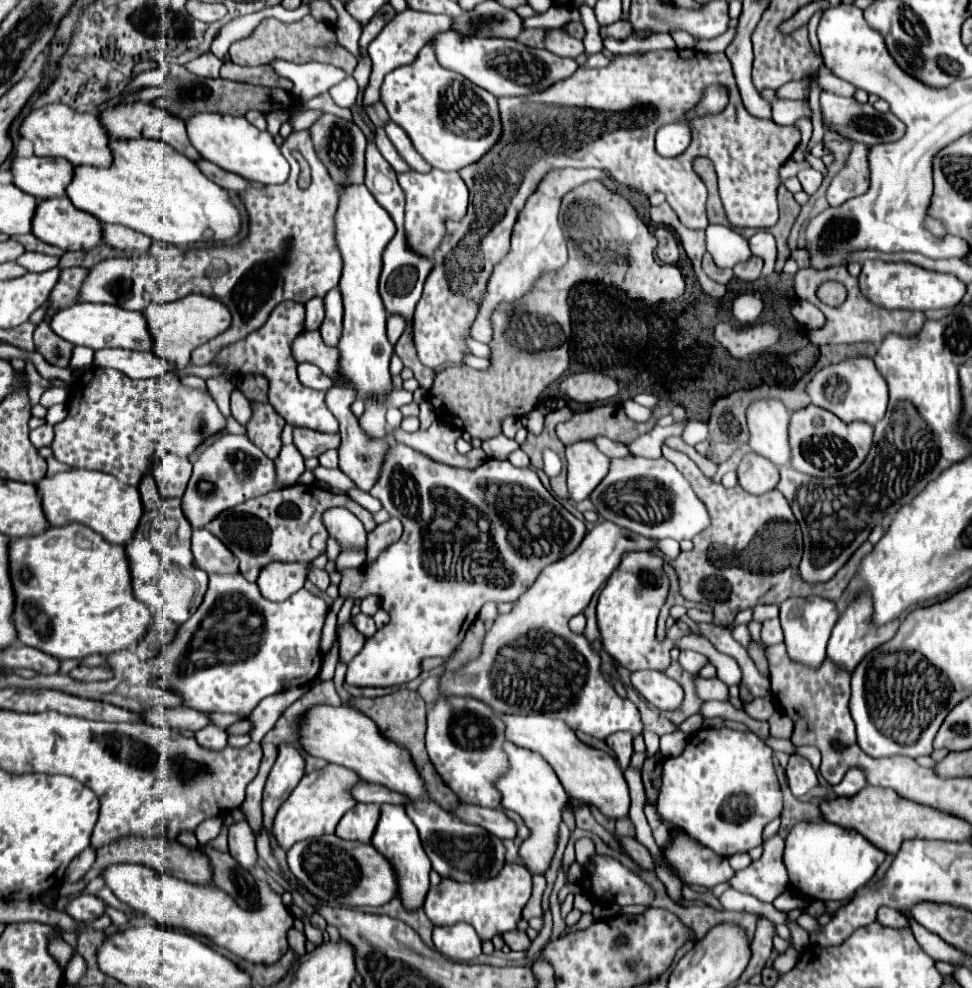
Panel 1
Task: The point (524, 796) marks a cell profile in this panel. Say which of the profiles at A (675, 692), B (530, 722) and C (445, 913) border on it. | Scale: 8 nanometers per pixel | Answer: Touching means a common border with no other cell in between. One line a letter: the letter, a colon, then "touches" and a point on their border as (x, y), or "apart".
A: apart
B: touches (545, 761)
C: touches (528, 869)

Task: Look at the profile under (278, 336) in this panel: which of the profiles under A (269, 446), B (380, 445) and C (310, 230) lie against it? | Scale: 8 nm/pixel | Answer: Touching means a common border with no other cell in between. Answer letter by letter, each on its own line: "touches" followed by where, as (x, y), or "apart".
A: touches (277, 412)
B: touches (331, 411)
C: touches (261, 326)

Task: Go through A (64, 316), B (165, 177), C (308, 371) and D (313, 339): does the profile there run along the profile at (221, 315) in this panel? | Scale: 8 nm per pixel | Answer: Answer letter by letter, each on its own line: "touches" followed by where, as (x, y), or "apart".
A: touches (150, 329)
B: apart
C: apart
D: apart

